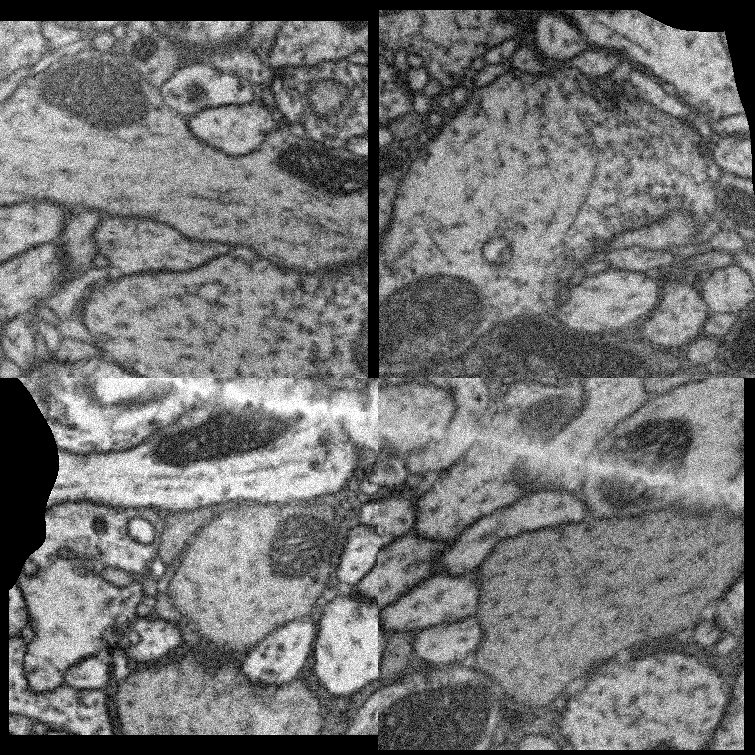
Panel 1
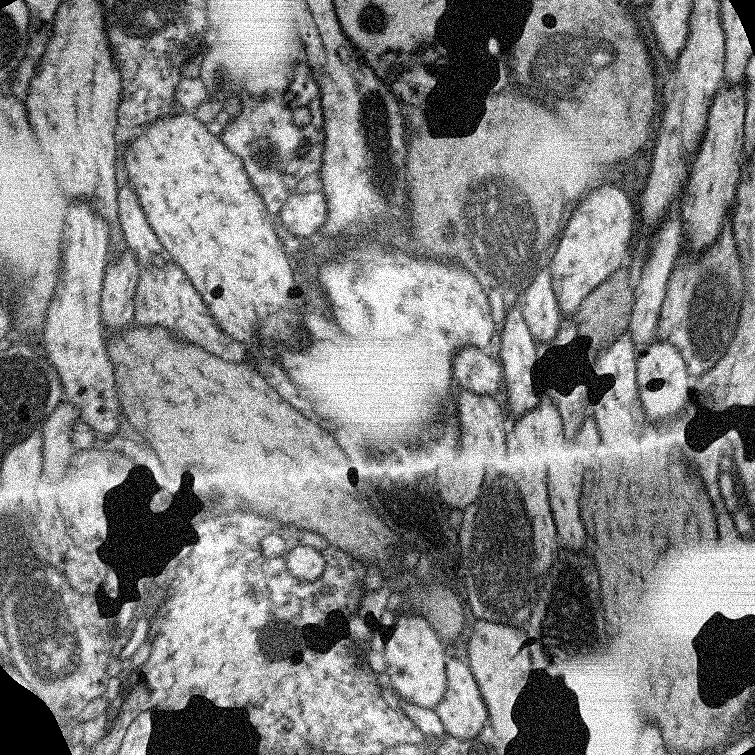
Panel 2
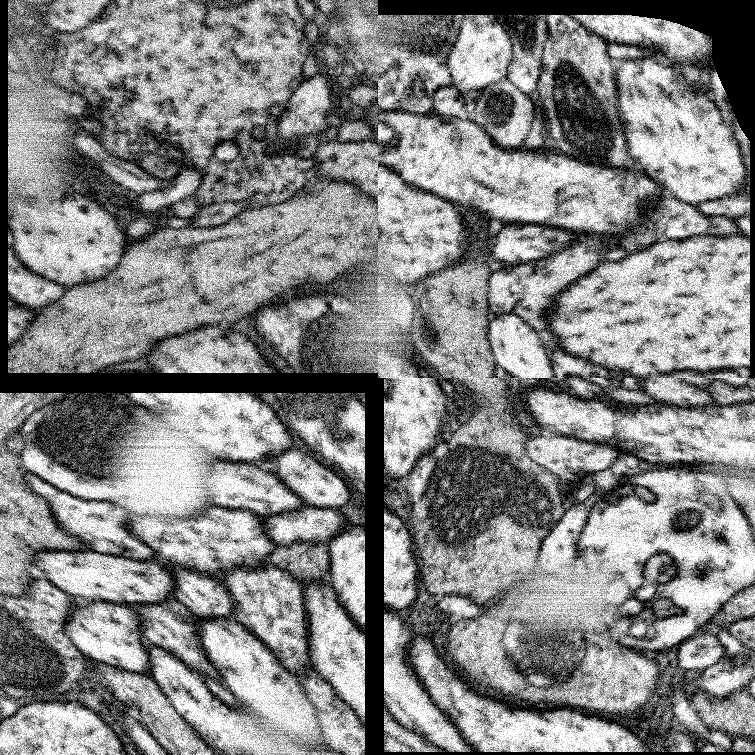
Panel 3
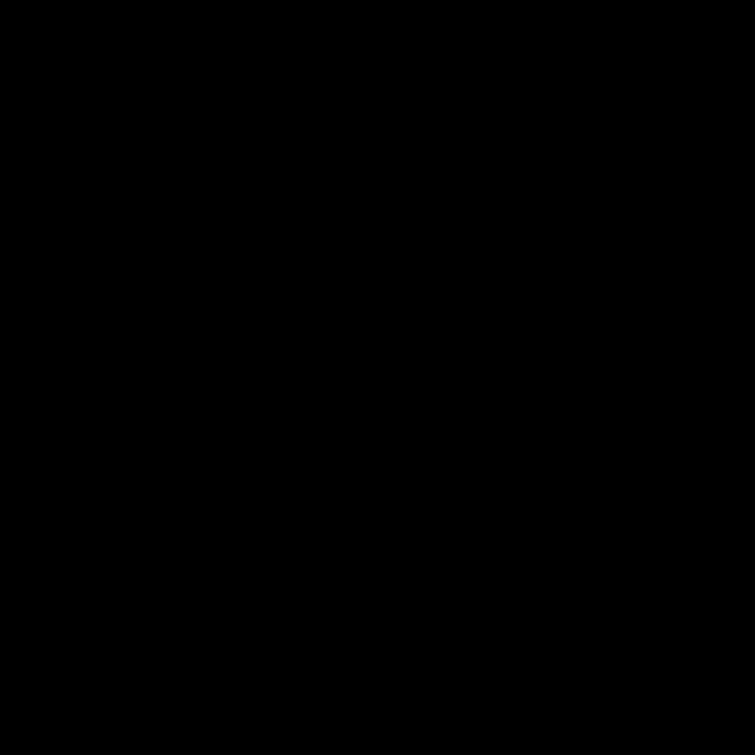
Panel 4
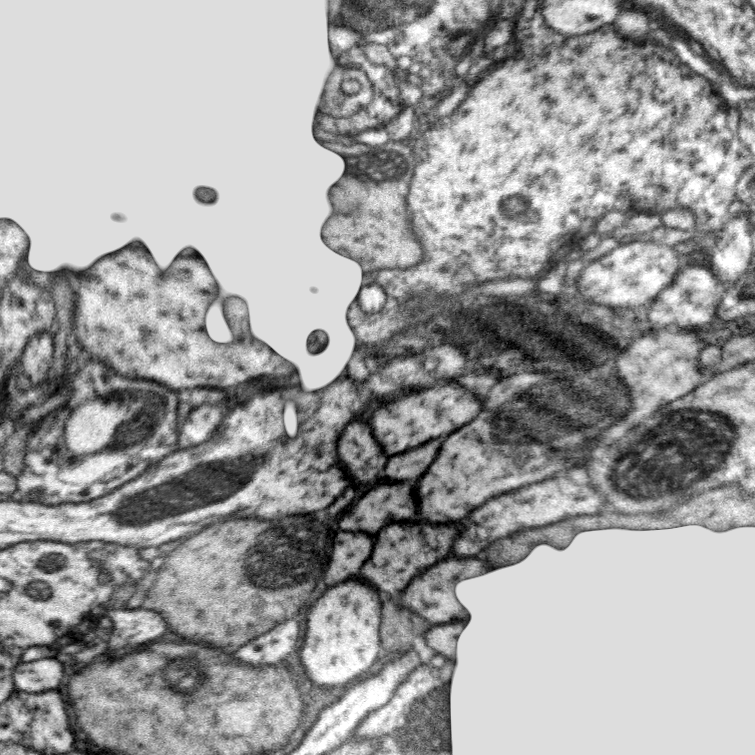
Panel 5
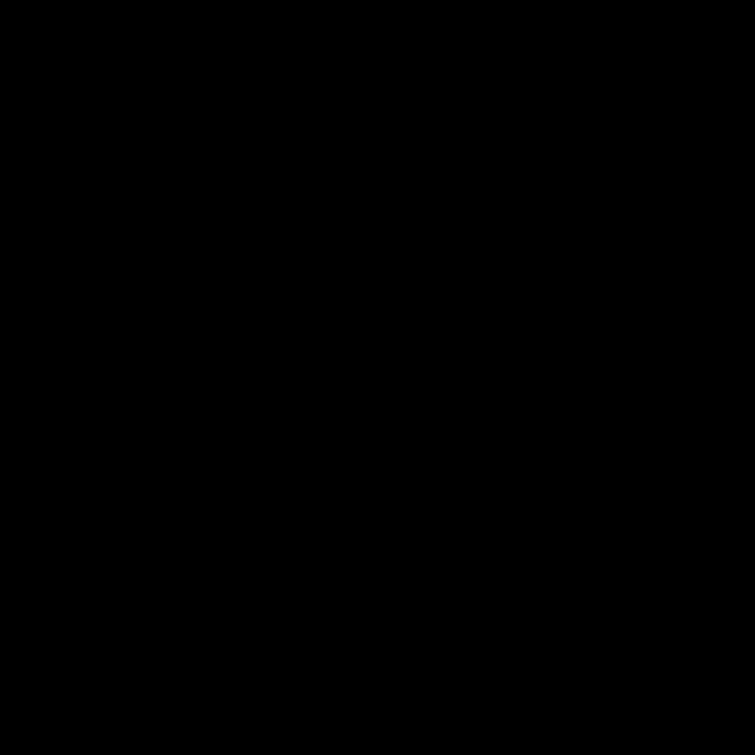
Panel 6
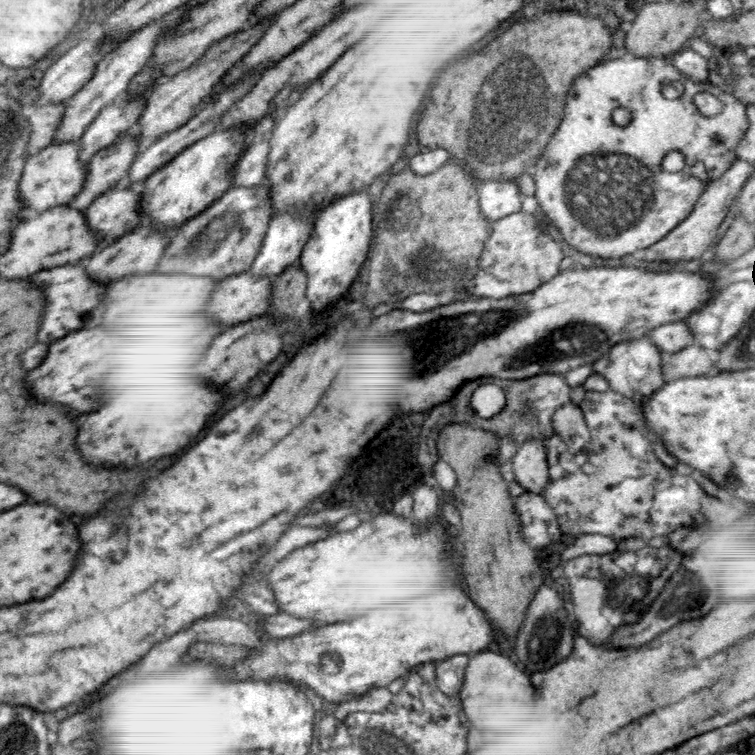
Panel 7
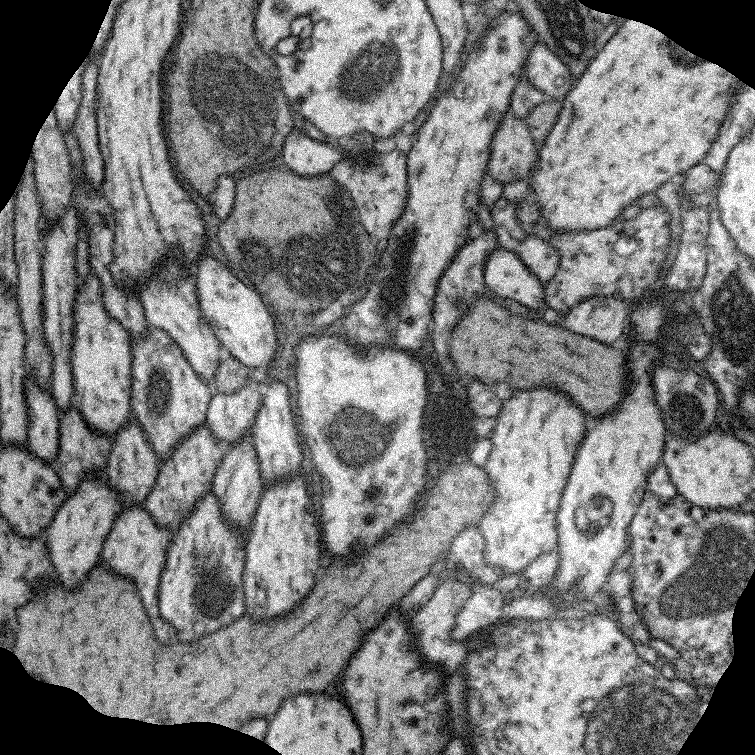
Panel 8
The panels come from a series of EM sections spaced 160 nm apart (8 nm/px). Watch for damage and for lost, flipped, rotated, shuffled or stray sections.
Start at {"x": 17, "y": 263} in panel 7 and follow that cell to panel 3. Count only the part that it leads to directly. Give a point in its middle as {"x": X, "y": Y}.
{"x": 95, "y": 577}

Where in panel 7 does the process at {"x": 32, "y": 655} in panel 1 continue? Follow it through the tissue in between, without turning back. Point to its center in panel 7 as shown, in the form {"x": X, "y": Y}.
{"x": 603, "y": 187}

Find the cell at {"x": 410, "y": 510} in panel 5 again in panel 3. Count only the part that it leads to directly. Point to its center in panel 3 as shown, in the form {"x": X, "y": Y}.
{"x": 231, "y": 486}

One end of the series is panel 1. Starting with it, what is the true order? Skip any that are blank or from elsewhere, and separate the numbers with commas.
1, 5, 2, 3, 8, 7

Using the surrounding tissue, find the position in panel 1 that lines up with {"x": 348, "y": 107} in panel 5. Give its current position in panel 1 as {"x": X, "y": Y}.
{"x": 337, "y": 107}

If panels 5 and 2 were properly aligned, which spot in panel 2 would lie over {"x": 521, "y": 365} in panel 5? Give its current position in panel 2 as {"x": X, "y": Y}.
{"x": 456, "y": 528}

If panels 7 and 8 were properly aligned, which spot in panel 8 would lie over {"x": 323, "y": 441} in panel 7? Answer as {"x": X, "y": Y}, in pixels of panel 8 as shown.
{"x": 396, "y": 459}

